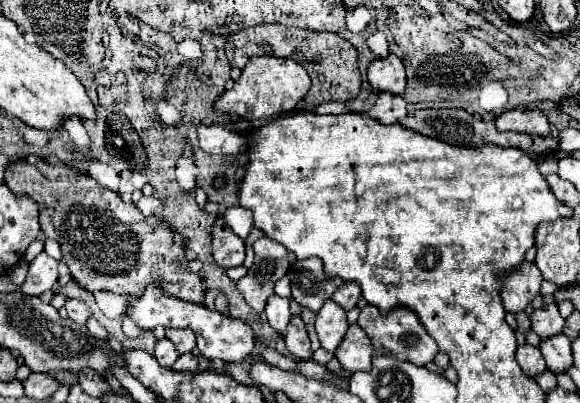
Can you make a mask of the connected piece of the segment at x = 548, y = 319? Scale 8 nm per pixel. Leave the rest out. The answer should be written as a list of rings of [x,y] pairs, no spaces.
[[[544,304],[542,308],[534,310],[532,316],[530,316],[530,320],[532,320],[532,330],[542,340],[548,340],[548,338],[552,338],[556,334],[562,334],[564,318],[560,316],[556,304]]]

